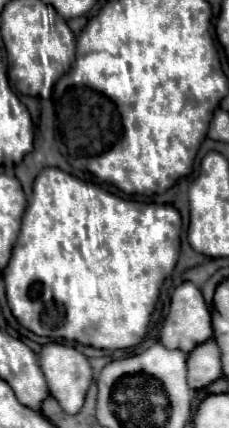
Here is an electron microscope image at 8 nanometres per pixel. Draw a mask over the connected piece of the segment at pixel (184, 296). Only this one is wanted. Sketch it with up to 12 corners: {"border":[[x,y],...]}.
{"border":[[176,287],[160,341],[190,353],[212,339],[200,289]]}

